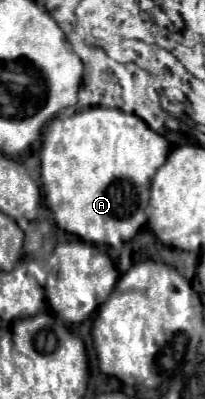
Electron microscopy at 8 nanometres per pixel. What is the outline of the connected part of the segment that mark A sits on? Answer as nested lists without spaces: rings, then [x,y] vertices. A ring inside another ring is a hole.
[[[87,108],[87,110],[81,110],[81,112],[75,112],[73,116],[69,118],[53,118],[47,126],[47,132],[45,132],[45,138],[43,138],[43,148],[41,148],[41,182],[43,182],[43,192],[45,192],[45,204],[47,208],[53,212],[53,218],[57,222],[57,226],[65,232],[71,232],[71,234],[77,234],[79,238],[87,240],[87,242],[93,242],[93,244],[105,244],[105,246],[111,246],[111,248],[121,248],[125,246],[131,238],[137,236],[137,232],[141,230],[141,226],[147,222],[147,204],[149,204],[149,186],[151,186],[151,178],[153,174],[157,172],[157,168],[165,162],[169,154],[169,142],[159,136],[157,132],[153,132],[141,118],[137,118],[135,114],[127,114],[123,110],[117,110],[117,108]]]

